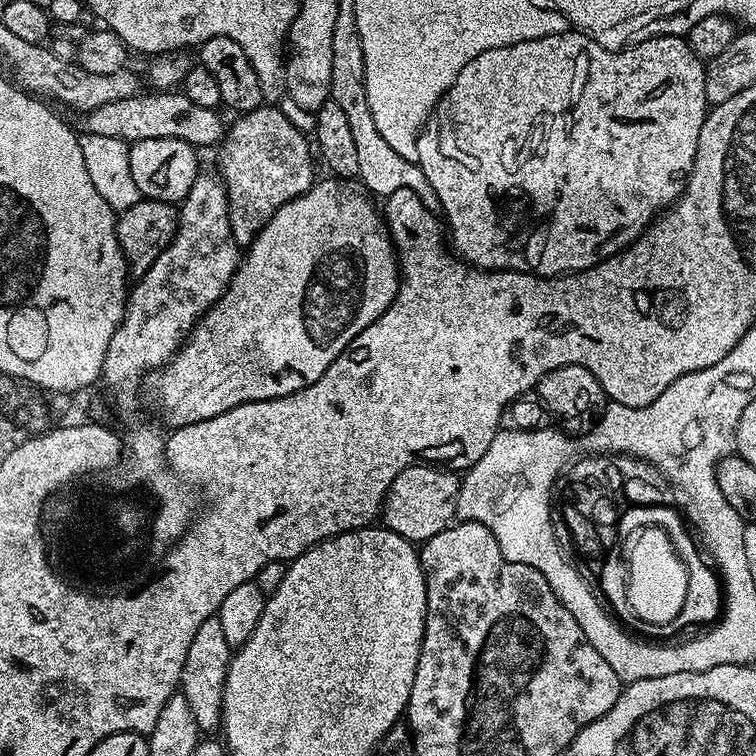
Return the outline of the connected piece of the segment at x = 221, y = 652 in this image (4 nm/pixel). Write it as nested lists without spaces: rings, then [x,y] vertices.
[[[214,615],[206,618],[198,626],[194,639],[190,641],[190,650],[186,654],[186,666],[182,666],[179,691],[190,702],[194,712],[194,722],[198,722],[201,733],[212,734],[221,727],[224,714],[224,683],[228,673],[228,664],[232,660],[233,648],[226,642],[222,624]]]

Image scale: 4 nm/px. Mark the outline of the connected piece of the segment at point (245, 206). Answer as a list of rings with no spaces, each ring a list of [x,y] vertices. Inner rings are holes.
[[[261,106],[253,112],[237,115],[218,145],[220,176],[228,191],[230,230],[240,246],[251,245],[264,223],[283,204],[309,192],[317,179],[316,168],[312,165],[314,148],[309,137],[307,140],[292,125],[291,118],[276,108],[279,107]]]

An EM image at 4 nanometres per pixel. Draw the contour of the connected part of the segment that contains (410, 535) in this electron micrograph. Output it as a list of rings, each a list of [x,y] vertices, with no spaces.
[[[427,462],[408,465],[408,467],[401,470],[398,478],[394,478],[390,490],[384,495],[383,527],[390,529],[392,532],[397,532],[402,538],[413,542],[423,542],[434,538],[434,534],[446,530],[457,519],[456,499],[460,493],[460,481],[461,477],[455,471],[445,471],[440,466],[433,466]]]

